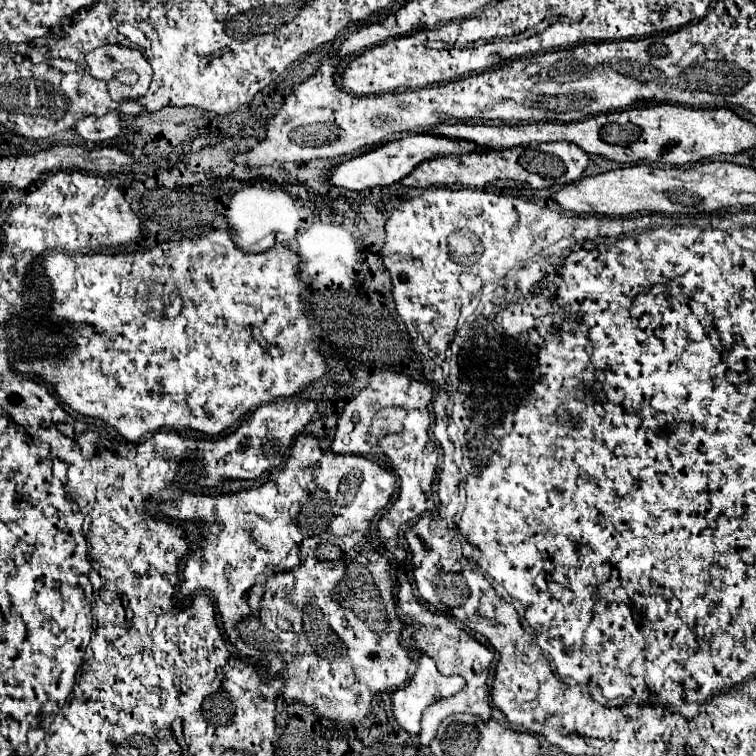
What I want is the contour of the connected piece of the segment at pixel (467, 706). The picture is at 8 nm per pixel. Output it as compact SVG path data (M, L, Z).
M399 570L396 579L398 582L396 591L398 609L400 609L400 613L408 615L418 625L414 631L414 637L412 637L416 647L434 659L434 663L442 675L460 675L466 681L466 689L462 689L458 695L454 695L450 699L436 701L422 713L418 737L420 737L422 745L428 745L436 737L436 727L440 725L440 719L444 719L446 715L472 713L472 715L478 715L480 719L490 719L492 707L490 707L490 695L488 695L486 681L488 681L488 669L490 669L490 663L494 659L494 653L486 645L478 643L473 636L458 629L446 615L430 613L428 609L424 609L424 605L420 605L418 599L414 597L413 585L406 571Z

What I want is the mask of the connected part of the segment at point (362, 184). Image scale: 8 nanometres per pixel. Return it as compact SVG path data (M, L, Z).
M428 133L414 135L414 137L402 137L398 141L388 141L350 161L334 165L330 169L330 173L324 177L324 181L328 181L332 187L344 187L344 189L352 189L352 191L362 191L362 189L370 189L370 187L378 187L378 185L392 185L392 183L404 179L406 175L410 175L412 169L426 159L432 159L436 155L468 153L468 151L480 151L480 149L482 147L476 147L476 143L468 143L464 139L460 141L460 139L448 139L448 137L434 137Z

